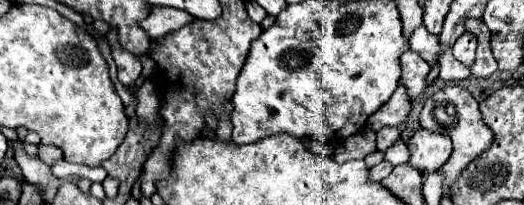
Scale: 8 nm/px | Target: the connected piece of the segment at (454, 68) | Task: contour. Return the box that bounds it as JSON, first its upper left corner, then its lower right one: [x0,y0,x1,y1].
[439,49,471,83]

